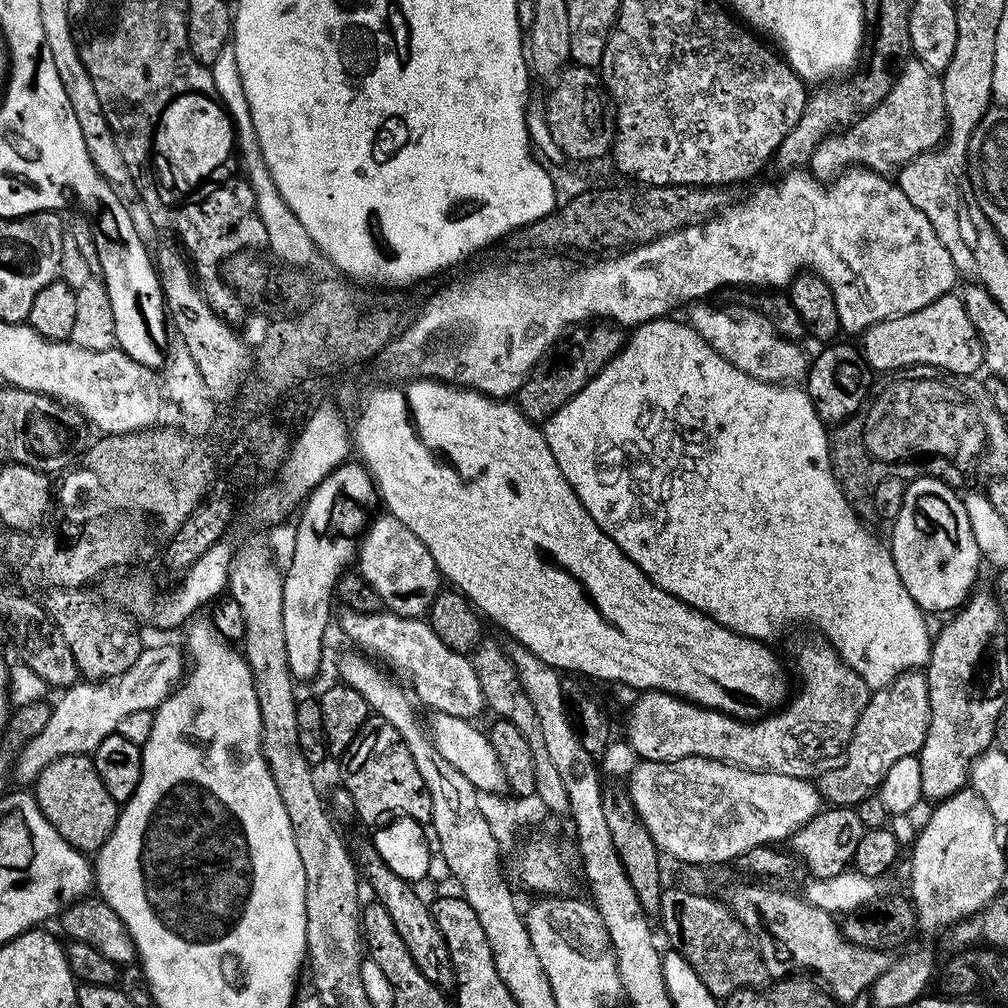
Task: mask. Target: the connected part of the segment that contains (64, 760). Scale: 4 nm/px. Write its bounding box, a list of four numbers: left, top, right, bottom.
[34,755,118,854]

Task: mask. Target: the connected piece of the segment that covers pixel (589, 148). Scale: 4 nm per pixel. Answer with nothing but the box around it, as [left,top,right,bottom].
[542,66,614,161]

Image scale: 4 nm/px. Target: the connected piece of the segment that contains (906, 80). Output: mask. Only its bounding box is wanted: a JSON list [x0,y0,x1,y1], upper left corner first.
[810,58,948,182]

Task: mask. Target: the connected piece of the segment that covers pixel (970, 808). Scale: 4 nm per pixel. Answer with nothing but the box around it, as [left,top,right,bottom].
[910,790,1004,932]

